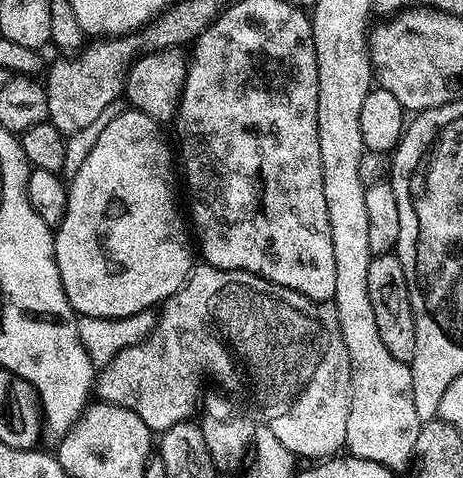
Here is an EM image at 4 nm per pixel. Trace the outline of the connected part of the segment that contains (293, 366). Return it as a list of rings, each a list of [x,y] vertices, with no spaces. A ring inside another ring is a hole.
[[[196,265],[187,277],[186,286],[162,303],[151,337],[122,350],[109,365],[98,371],[97,394],[104,402],[137,412],[151,431],[162,432],[173,428],[173,424],[188,421],[194,410],[196,413],[201,389],[195,374],[202,366],[219,374],[239,374],[243,370],[251,385],[262,425],[269,426],[273,436],[277,436],[291,454],[300,459],[326,460],[346,447],[351,407],[351,361],[334,301],[310,301],[296,290],[278,286],[244,270]],[[295,306],[303,306],[303,314]]]

